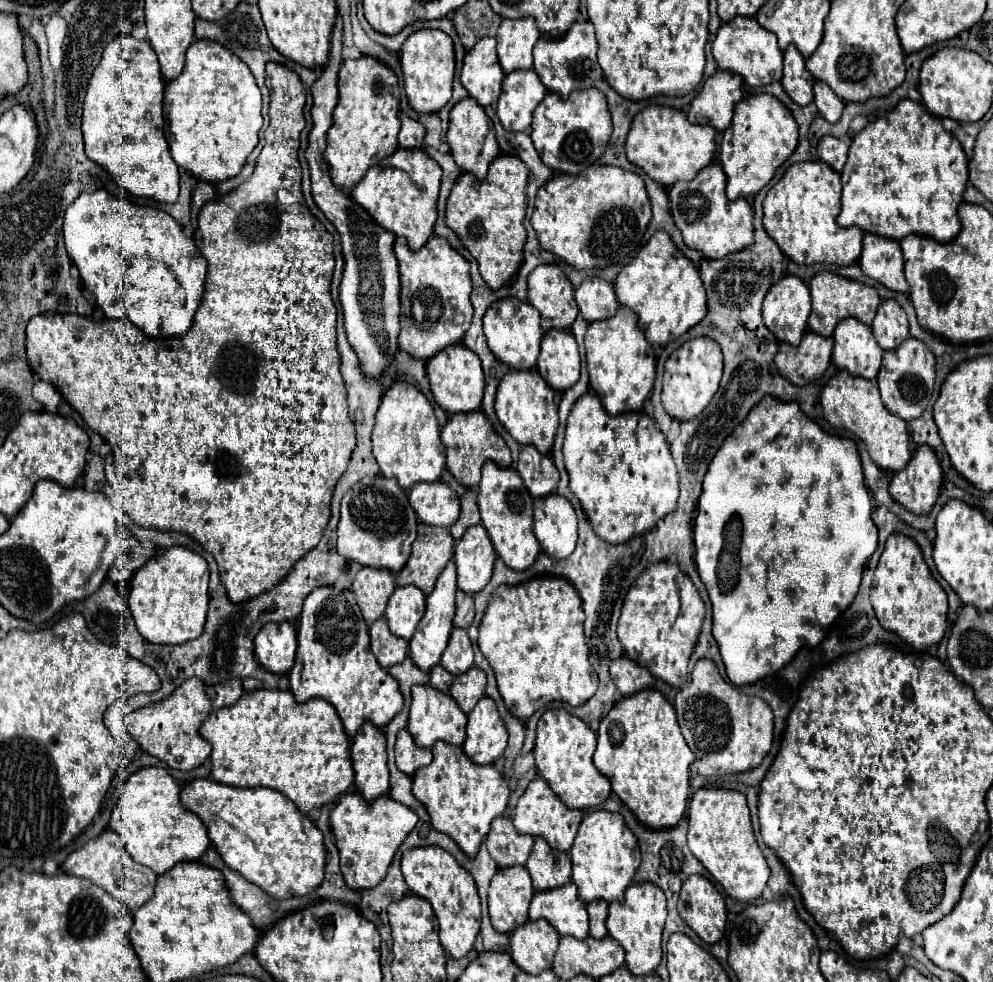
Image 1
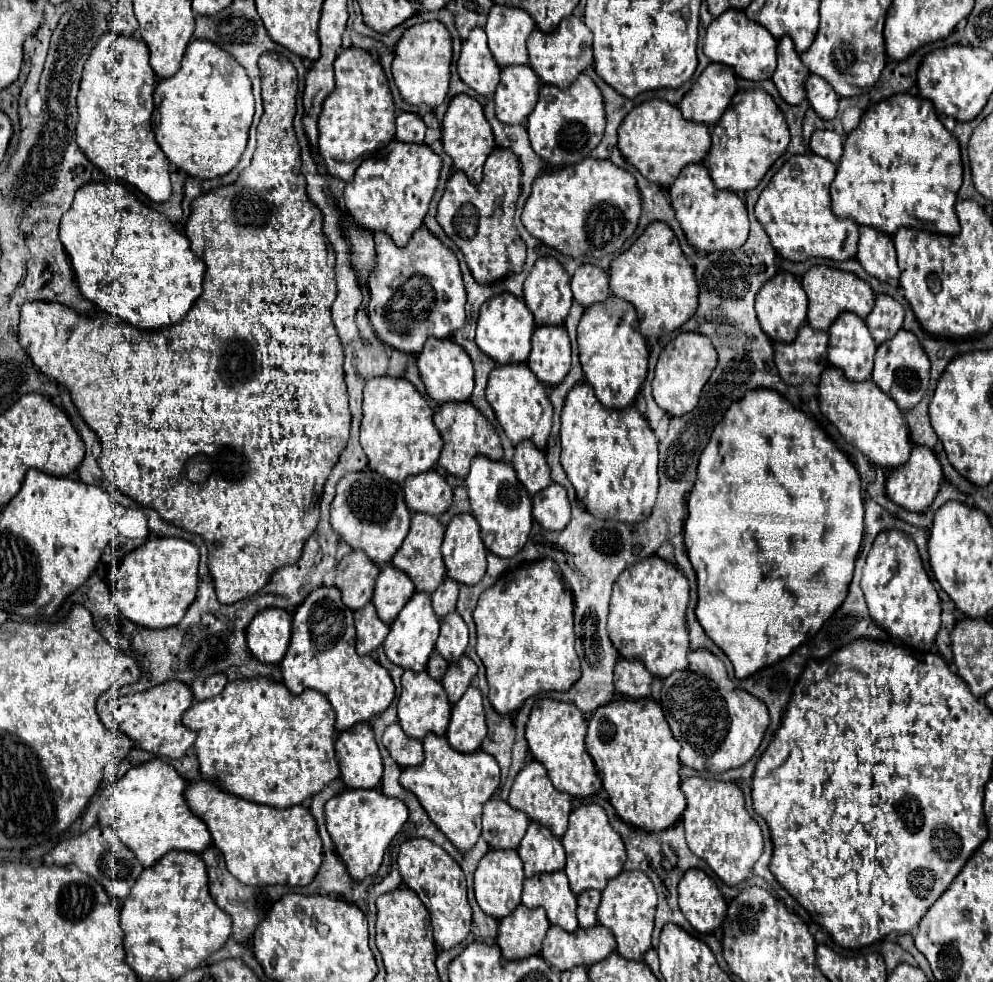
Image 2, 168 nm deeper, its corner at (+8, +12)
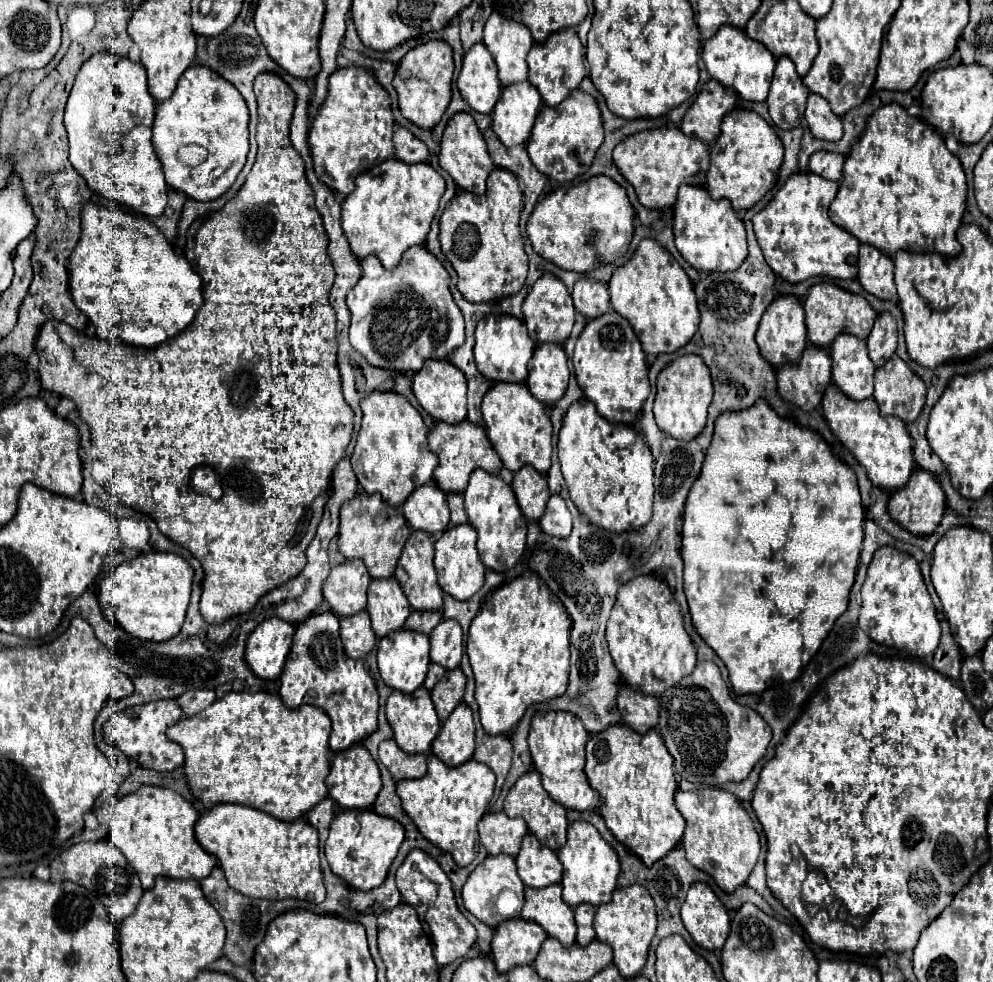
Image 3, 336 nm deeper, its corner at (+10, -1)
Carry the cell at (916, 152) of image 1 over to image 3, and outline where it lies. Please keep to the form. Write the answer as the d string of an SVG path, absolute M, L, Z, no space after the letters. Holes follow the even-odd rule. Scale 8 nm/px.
M886 104L870 116L862 138L846 156L844 178L830 206L830 218L862 244L872 244L888 256L894 256L898 250L958 256L962 246L956 240L956 230L962 224L964 210L966 176L958 156L948 152L946 142L942 144L942 138L928 124L904 114L904 108L898 104Z

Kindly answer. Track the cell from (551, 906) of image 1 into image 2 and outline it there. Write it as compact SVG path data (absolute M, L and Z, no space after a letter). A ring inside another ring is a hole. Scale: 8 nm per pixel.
M564 871L534 875L524 881L522 905L526 907L542 907L552 925L564 927L566 931L574 931L578 927L576 919L576 895L568 887L568 879Z

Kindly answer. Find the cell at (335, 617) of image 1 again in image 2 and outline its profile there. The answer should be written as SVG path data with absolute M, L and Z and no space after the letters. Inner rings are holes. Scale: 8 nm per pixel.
M324 585L316 587L314 591L310 591L310 595L306 595L306 599L298 605L298 609L294 613L292 639L290 639L284 659L280 663L284 685L290 689L290 693L298 695L304 689L316 689L328 697L328 701L332 703L334 711L336 711L336 729L338 731L346 731L354 723L372 721L376 715L386 711L386 707L394 699L394 683L392 683L390 673L374 657L370 657L370 655L360 657L356 653L354 635L356 635L354 613L352 613L352 609L348 609L342 603L338 587L324 587Z

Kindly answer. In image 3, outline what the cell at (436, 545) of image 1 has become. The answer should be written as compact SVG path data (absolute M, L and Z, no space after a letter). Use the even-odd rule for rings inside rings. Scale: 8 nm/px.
M416 530L412 532L412 536L408 538L404 550L402 550L402 556L398 560L398 568L394 572L394 578L400 582L410 606L414 610L430 610L430 612L440 612L442 606L444 606L444 592L438 584L438 578L436 578L436 570L434 570L434 542L432 538L422 532L422 530Z

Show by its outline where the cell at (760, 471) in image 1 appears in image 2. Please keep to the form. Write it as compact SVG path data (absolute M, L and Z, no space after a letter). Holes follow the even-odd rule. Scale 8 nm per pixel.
M754 389L744 395L742 401L730 405L724 419L716 425L702 457L698 463L696 483L690 491L688 499L688 519L684 523L684 543L690 563L698 575L698 605L696 617L706 631L706 635L724 651L724 655L734 665L736 679L744 679L758 669L782 661L788 657L796 647L806 643L808 635L815 635L822 627L822 623L842 605L848 585L854 573L854 561L858 557L864 533L864 497L858 479L856 467L850 459L834 445L834 441L818 427L814 419L804 415L802 411L794 409L784 395L770 389Z

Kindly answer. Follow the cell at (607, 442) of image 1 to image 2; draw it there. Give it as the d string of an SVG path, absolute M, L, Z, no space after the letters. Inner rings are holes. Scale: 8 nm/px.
M578 383L570 389L568 397L566 397L566 403L564 403L564 409L562 409L562 417L560 417L560 439L562 439L562 467L570 479L570 483L574 485L576 489L576 495L578 495L578 501L584 503L584 507L596 517L596 519L614 519L614 521L622 521L622 523L638 523L638 521L644 521L648 515L650 515L650 509L654 505L654 499L656 499L656 491L658 491L658 439L654 435L654 431L650 429L648 425L648 419L634 407L626 407L626 409L608 409L608 407L602 407L602 403L598 403L592 387L588 383Z

